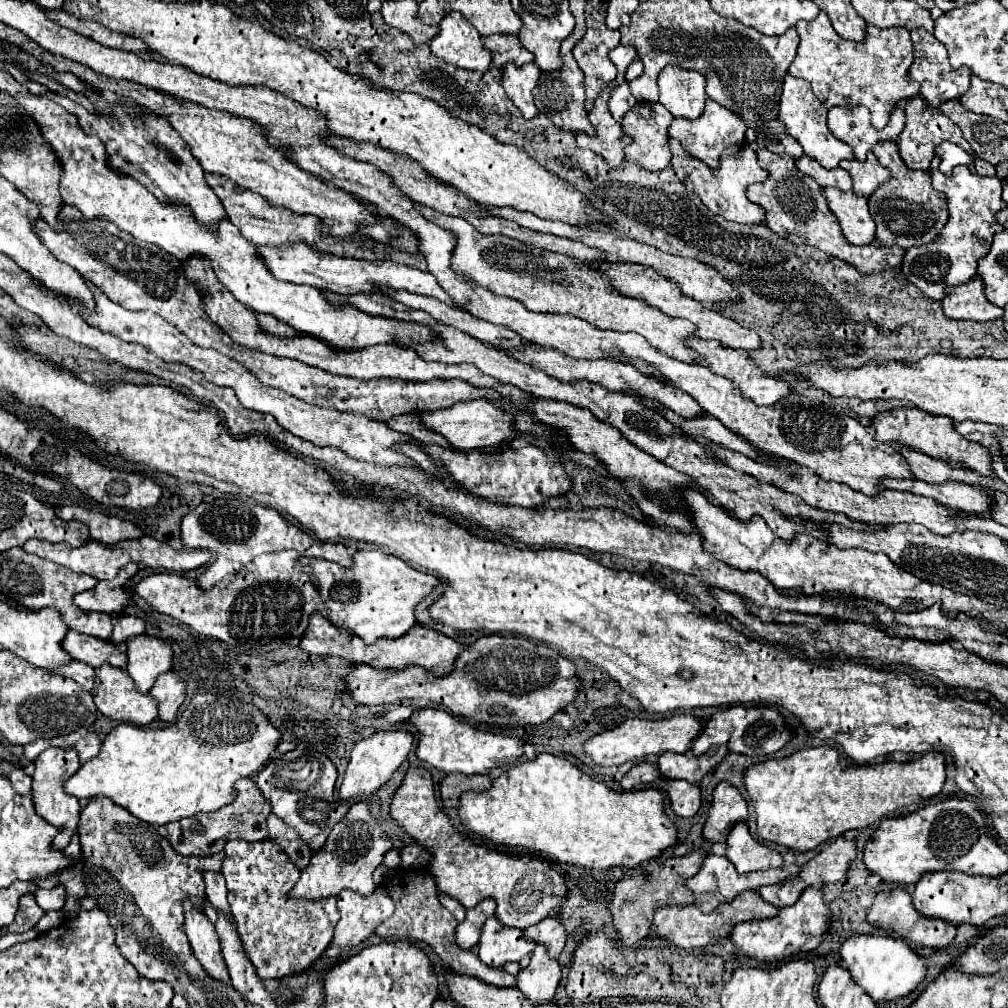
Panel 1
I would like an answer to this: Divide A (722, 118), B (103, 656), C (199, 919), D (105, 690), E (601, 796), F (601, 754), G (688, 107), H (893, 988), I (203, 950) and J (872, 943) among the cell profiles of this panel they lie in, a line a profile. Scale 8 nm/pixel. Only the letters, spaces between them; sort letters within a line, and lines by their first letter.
A
B
C I
D
E
F
G
H J

